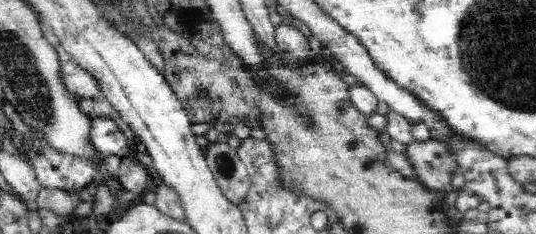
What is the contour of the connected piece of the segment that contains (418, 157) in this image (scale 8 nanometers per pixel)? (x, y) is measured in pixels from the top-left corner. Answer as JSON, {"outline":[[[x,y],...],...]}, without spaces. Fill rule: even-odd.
{"outline":[[[435,141],[413,142],[407,145],[406,158],[419,182],[430,192],[446,194],[451,191],[452,172],[458,169],[455,153],[447,145]]]}

